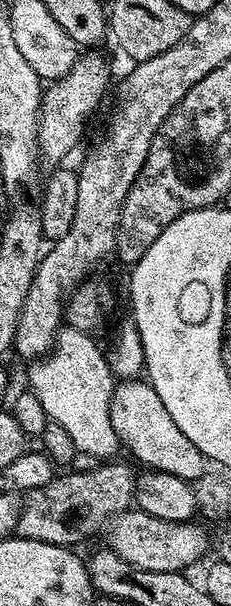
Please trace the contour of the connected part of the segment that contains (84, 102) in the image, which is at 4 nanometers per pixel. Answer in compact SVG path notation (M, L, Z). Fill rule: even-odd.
M98 53L79 54L78 60L64 77L53 80L45 88L42 108L38 114L38 154L51 165L61 164L62 158L77 145L86 131L86 122L110 87L110 67Z

